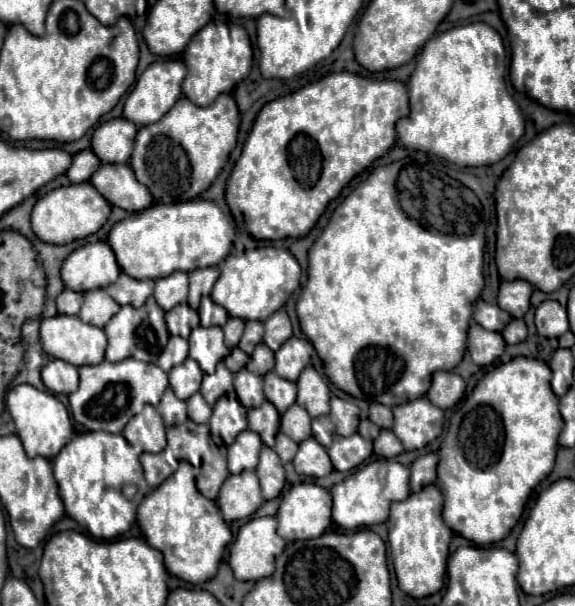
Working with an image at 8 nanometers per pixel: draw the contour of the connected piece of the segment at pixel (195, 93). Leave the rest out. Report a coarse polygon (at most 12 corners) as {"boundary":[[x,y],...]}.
{"boundary":[[213,20],[183,52],[183,94],[207,106],[249,74],[243,26]]}

